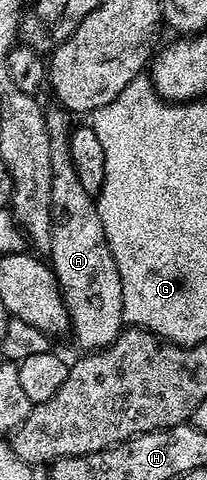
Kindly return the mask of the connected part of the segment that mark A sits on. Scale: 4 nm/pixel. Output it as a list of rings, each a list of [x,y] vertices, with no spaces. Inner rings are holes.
[[[57,110],[45,114],[52,167],[52,233],[48,262],[58,278],[58,288],[62,290],[62,300],[70,314],[72,336],[83,347],[81,350],[89,353],[109,347],[124,330],[122,282],[112,249],[108,249],[108,237],[104,237],[104,225],[100,225],[95,196],[84,193],[84,185],[80,185],[71,159],[69,116],[65,110]]]

